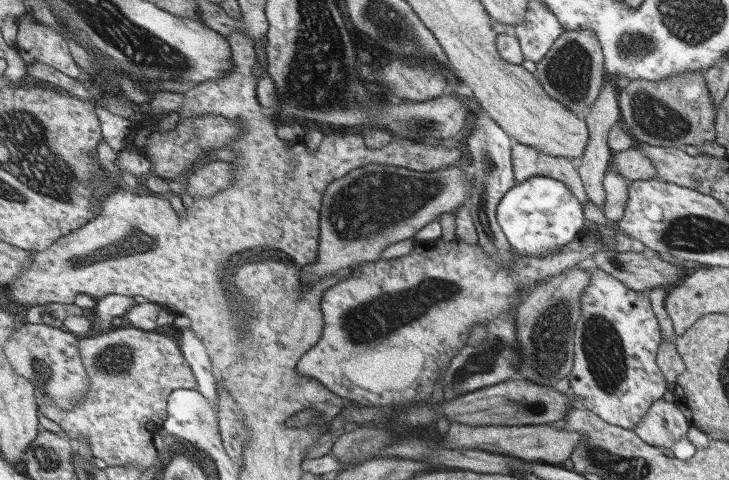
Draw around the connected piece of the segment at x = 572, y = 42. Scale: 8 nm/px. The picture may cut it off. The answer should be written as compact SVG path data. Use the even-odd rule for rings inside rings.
M587 29L564 30L553 41L545 56L537 61L534 76L553 100L559 101L574 113L591 108L605 77L603 54L595 35Z

